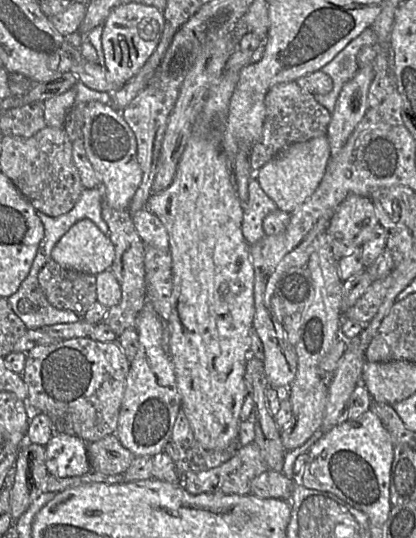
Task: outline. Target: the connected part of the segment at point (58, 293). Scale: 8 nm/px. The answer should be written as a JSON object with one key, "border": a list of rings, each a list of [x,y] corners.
{"border":[[[50,260],[40,270],[38,282],[48,302],[60,310],[70,310],[80,318],[97,302],[96,275],[78,272],[62,267]]]}

